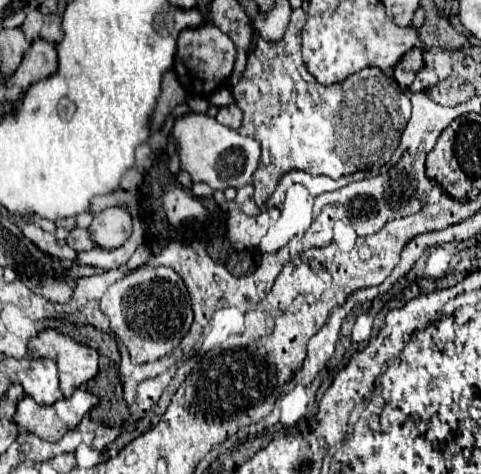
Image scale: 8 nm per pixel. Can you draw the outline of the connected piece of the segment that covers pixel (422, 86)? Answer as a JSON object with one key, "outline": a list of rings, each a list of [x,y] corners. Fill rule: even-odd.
{"outline":[[[423,67],[423,69],[415,75],[415,81],[413,81],[413,85],[411,85],[409,89],[411,89],[411,91],[425,91],[425,89],[437,85],[437,81],[439,81],[439,79],[437,79],[435,71]]]}

